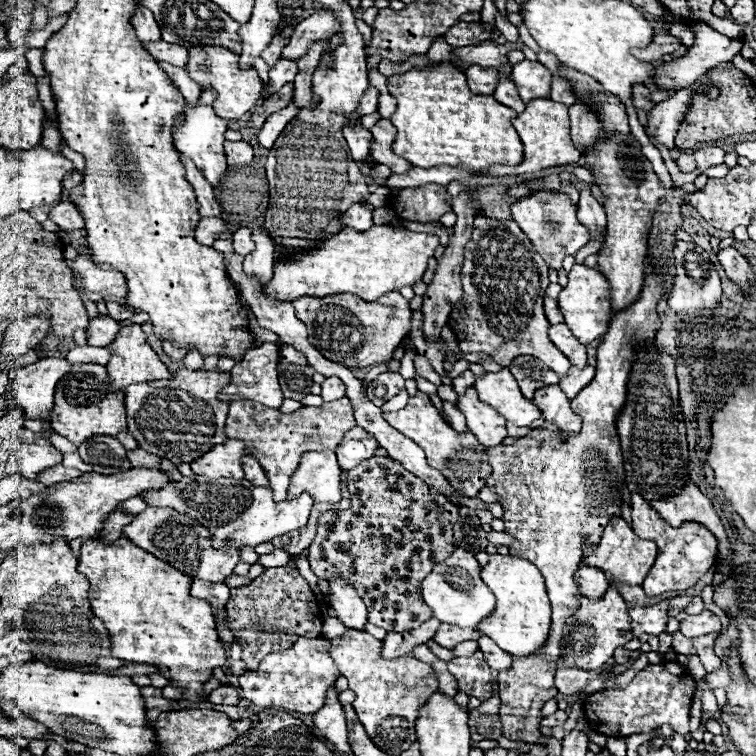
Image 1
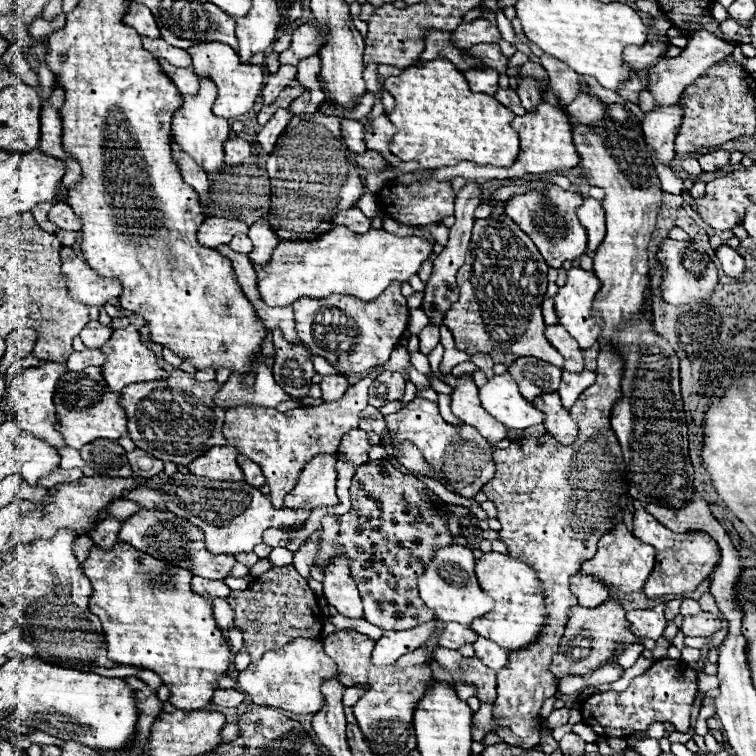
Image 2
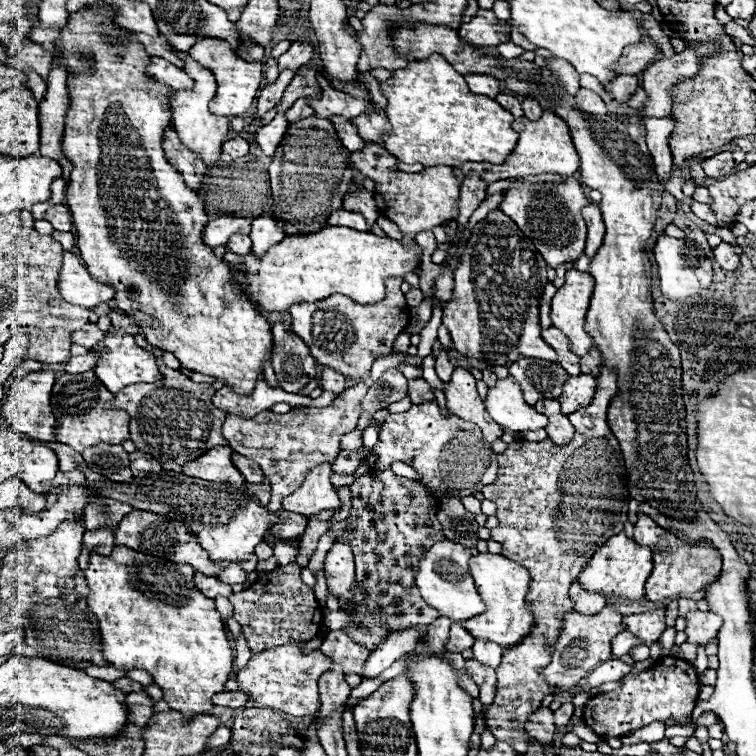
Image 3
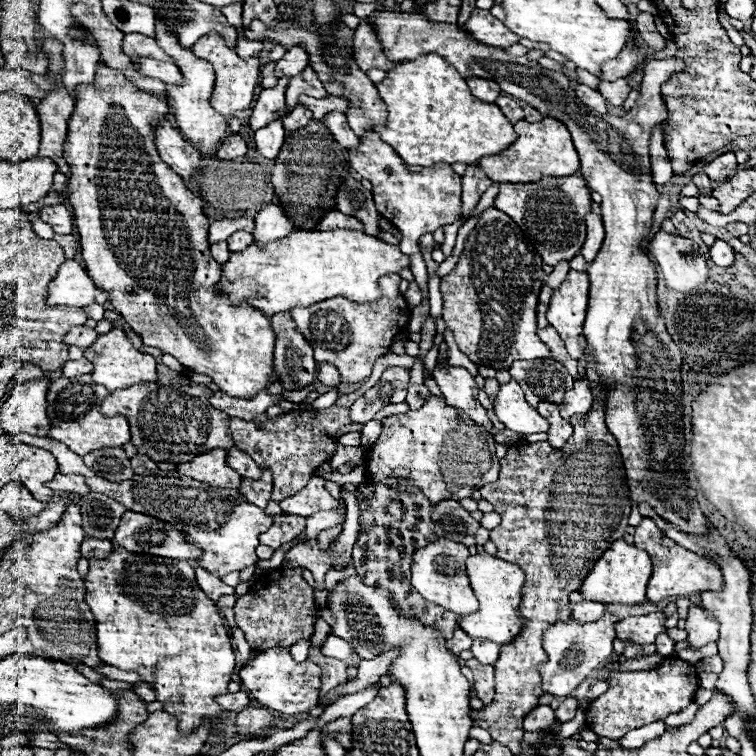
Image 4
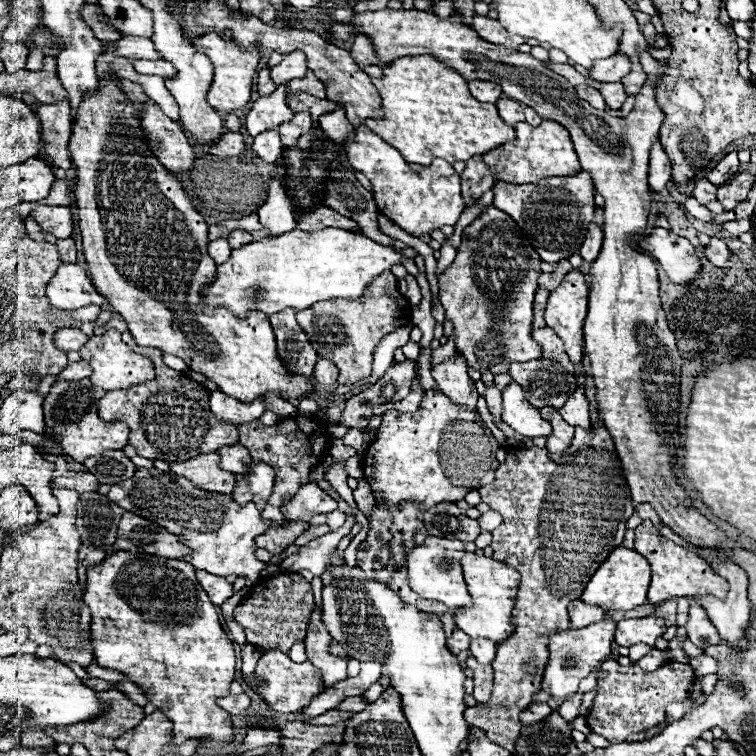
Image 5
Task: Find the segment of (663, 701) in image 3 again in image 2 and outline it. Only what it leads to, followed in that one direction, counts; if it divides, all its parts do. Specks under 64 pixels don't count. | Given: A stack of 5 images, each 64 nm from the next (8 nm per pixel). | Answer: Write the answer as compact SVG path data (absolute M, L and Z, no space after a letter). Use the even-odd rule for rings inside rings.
M662 658L654 662L644 674L632 678L624 692L600 692L592 694L582 704L584 724L602 738L624 738L634 732L646 730L654 722L672 722L678 732L690 728L690 708L698 692L698 674L684 660Z

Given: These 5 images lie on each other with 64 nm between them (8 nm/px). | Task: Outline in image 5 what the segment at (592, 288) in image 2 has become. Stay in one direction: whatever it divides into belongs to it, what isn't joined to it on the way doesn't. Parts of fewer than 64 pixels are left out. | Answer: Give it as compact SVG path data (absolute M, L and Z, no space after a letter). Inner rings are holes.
M572 270L572 272L566 274L564 282L554 292L550 292L548 304L546 304L546 310L544 310L544 320L546 320L546 326L552 328L560 336L560 340L564 340L566 354L574 364L578 364L580 358L582 358L582 346L584 346L582 326L584 326L586 310L588 310L588 286L586 286L586 280L578 270Z

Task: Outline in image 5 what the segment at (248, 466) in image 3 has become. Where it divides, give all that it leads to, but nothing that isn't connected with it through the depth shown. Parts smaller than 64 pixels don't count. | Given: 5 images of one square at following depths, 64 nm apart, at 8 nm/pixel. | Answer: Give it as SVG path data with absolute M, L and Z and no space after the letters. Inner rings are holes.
M232 444L232 448L220 448L220 468L234 472L234 474L246 474L248 466L252 462L248 450L242 444Z

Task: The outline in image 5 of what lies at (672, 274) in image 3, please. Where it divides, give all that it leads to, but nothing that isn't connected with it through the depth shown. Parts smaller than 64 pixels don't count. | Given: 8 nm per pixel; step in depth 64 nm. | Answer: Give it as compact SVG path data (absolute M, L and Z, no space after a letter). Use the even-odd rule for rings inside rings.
M654 228L646 238L638 240L638 246L650 252L676 284L692 282L702 268L696 248L686 238L676 236L666 228Z

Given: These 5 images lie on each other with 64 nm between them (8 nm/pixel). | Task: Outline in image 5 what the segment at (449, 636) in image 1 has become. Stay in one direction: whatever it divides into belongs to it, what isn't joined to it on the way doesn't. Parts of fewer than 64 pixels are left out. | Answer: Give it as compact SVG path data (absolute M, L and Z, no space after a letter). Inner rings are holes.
M456 628L454 634L446 640L446 646L448 646L448 650L450 650L452 654L460 654L462 650L468 650L468 646L470 646L470 638L468 638L464 632L460 632L460 630Z

